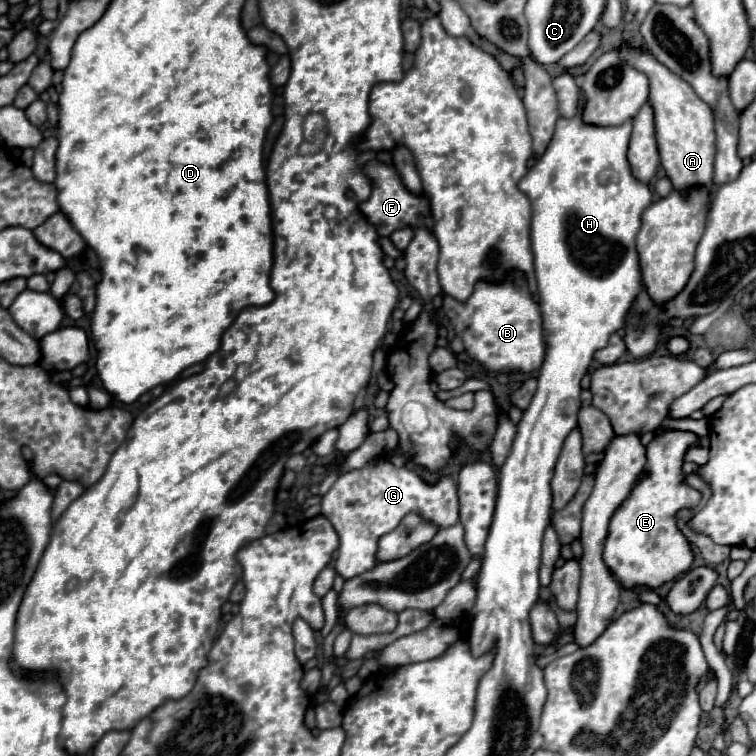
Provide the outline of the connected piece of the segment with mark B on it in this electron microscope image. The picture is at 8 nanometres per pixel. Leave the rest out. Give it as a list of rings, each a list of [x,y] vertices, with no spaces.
[[[508,272],[504,282],[490,284],[478,280],[468,300],[460,302],[444,296],[442,314],[452,324],[456,336],[462,338],[470,358],[492,372],[536,372],[544,362],[542,312],[530,294],[530,286],[522,272]]]

